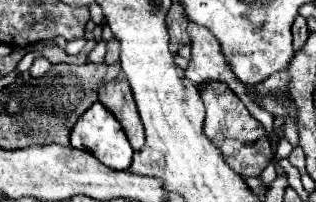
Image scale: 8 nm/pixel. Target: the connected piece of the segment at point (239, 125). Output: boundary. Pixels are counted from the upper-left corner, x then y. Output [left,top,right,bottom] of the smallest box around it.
[197,80,273,176]

